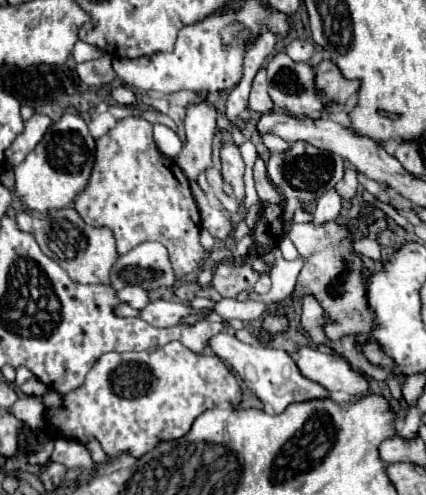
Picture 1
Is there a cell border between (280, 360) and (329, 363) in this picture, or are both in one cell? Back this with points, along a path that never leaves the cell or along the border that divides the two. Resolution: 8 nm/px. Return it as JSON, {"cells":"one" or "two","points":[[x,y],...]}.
{"cells":"two","points":[[295,357],[298,371],[301,371],[301,374],[306,379],[320,384],[330,393]]}

